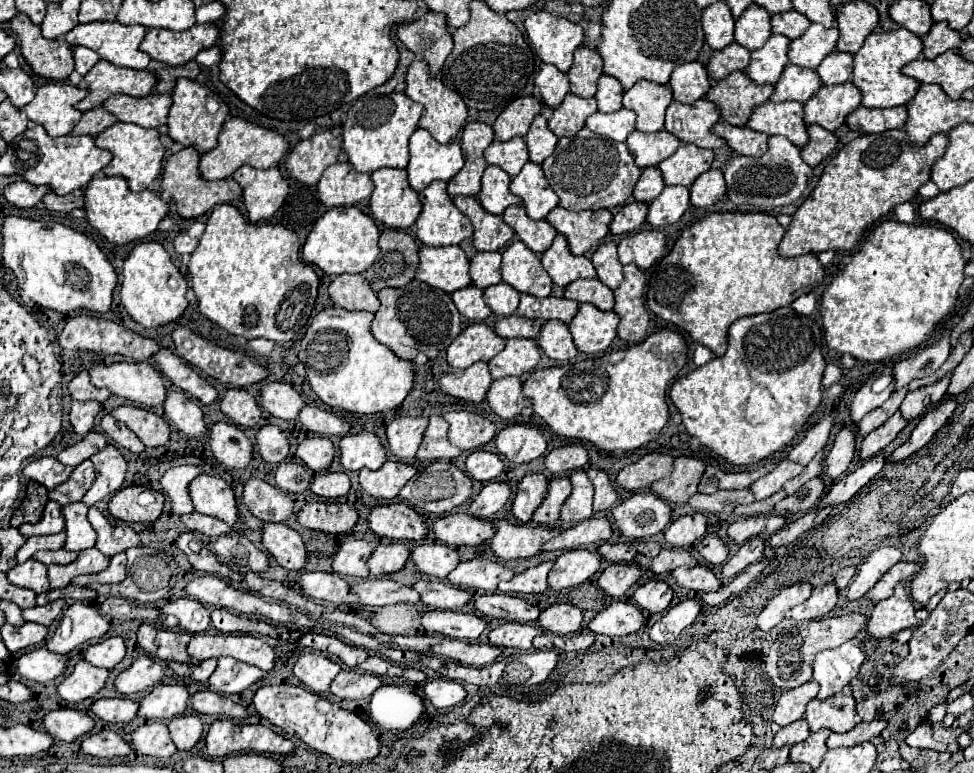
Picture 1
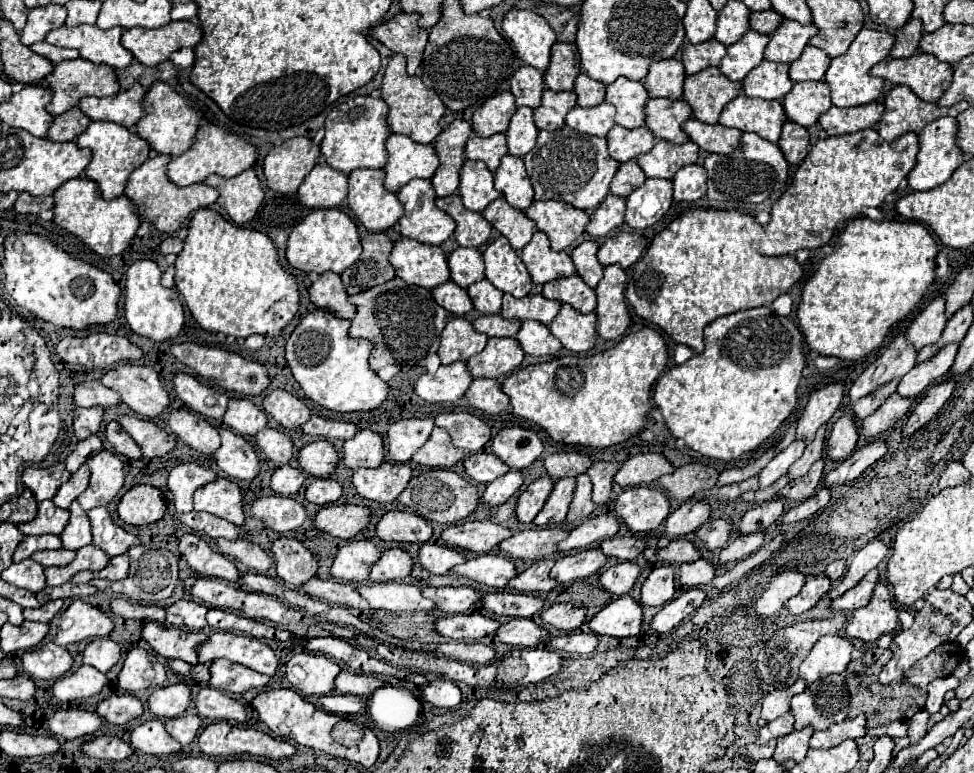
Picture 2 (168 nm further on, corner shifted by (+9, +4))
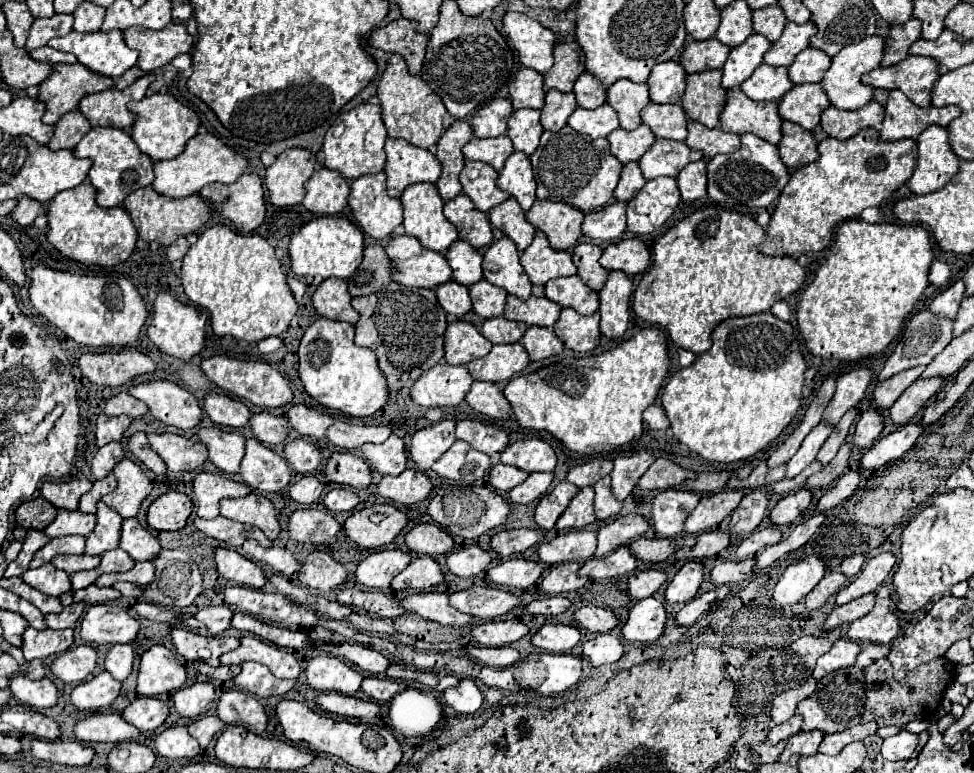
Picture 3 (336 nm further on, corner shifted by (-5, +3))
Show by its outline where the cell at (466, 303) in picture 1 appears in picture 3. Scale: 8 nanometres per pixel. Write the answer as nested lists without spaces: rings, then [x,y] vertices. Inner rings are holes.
[[[459,282],[441,284],[439,288],[435,288],[435,294],[437,294],[437,300],[443,306],[443,310],[447,314],[457,316],[457,318],[461,318],[463,314],[471,312],[471,308],[473,308],[469,288],[459,284]]]

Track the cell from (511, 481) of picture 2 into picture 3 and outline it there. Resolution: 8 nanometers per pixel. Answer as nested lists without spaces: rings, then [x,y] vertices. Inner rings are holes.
[[[533,472],[533,474],[529,474],[529,478],[523,484],[511,488],[511,492],[507,492],[507,498],[513,504],[529,504],[529,502],[541,498],[549,490],[551,480],[553,480],[553,474]]]

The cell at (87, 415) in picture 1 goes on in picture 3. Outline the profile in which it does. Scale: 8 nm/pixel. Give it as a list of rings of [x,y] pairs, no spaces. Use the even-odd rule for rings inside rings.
[[[101,414],[97,418],[97,446],[105,446],[107,442],[119,442],[123,432],[127,430],[131,418],[129,416],[107,416],[107,414]]]

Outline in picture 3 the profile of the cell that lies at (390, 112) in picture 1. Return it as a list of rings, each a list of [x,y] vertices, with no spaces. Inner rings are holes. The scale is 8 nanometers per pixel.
[[[359,104],[357,108],[339,116],[339,120],[327,130],[323,152],[325,166],[341,172],[345,178],[359,178],[363,174],[377,174],[385,168],[383,146],[387,142],[387,128],[381,118],[379,104]]]

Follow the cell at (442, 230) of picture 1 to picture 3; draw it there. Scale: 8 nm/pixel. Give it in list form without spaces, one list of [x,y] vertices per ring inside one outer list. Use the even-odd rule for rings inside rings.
[[[411,184],[403,194],[405,234],[415,236],[425,248],[445,252],[459,236],[457,228],[443,216],[443,200],[435,184]]]

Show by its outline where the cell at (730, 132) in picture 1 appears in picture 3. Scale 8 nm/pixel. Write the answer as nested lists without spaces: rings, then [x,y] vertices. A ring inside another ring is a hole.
[[[689,120],[687,130],[689,130],[689,136],[687,136],[685,144],[693,150],[703,152],[709,158],[713,158],[717,154],[729,154],[729,152],[739,150],[741,140],[737,134],[729,134],[721,128],[711,130],[705,124],[695,122],[695,120]]]

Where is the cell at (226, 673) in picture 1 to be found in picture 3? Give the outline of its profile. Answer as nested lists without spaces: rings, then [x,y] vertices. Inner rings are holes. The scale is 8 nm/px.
[[[243,662],[241,672],[233,678],[233,684],[239,690],[245,690],[257,698],[269,698],[269,696],[279,696],[289,692],[295,686],[295,680],[275,678],[263,664]]]

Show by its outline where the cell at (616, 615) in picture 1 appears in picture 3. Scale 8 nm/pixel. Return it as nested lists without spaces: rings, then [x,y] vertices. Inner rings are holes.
[[[643,598],[631,606],[623,626],[623,638],[629,642],[655,642],[663,634],[665,620],[663,604],[655,598]]]

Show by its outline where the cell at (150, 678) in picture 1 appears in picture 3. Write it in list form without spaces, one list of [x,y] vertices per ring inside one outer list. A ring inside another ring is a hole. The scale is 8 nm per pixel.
[[[151,646],[139,664],[137,692],[141,696],[159,696],[165,692],[175,692],[185,684],[185,666],[165,646]]]

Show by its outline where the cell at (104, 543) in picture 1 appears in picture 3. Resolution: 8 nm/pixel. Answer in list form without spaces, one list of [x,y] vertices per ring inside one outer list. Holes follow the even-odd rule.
[[[135,518],[123,520],[119,548],[125,550],[133,560],[151,560],[161,550],[157,538],[145,528],[141,528],[141,524]]]

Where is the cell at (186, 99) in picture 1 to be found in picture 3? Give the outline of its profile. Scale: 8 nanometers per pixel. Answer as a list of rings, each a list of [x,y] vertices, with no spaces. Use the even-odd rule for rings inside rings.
[[[153,94],[153,96],[147,96],[139,102],[129,104],[129,108],[137,114],[131,136],[137,142],[139,150],[145,152],[147,156],[151,156],[155,162],[179,156],[185,150],[187,142],[197,134],[197,130],[201,126],[199,114],[193,108],[181,104],[171,94]]]

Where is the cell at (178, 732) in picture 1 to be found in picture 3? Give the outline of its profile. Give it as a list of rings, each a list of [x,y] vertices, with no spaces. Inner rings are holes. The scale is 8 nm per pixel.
[[[201,716],[197,720],[193,720],[187,728],[189,728],[189,734],[201,744],[201,748],[207,748],[211,738],[223,728],[225,724],[217,718],[217,716]]]

